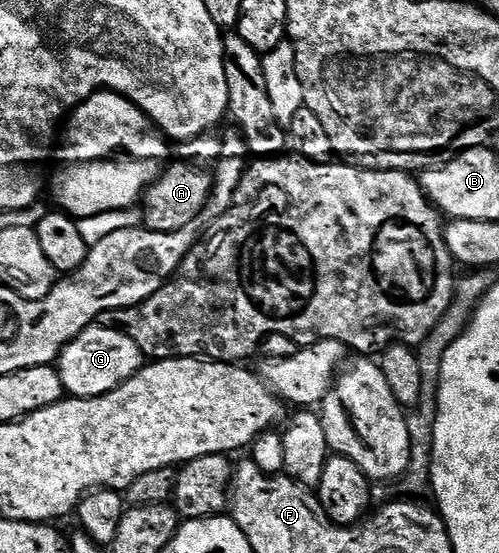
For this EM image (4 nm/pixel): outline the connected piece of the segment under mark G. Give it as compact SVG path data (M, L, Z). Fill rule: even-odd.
M91 325L62 350L56 364L66 395L75 399L100 397L128 381L144 365L142 350L123 331Z

